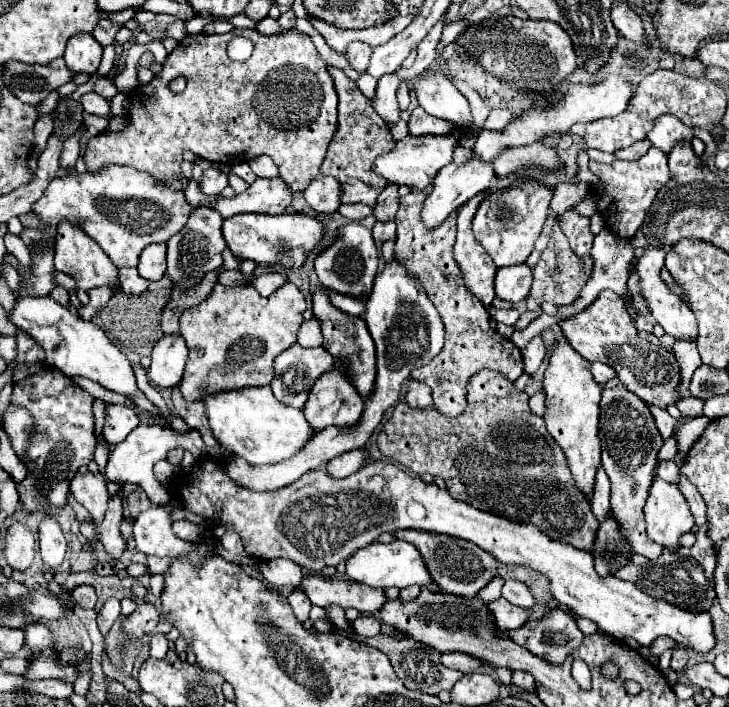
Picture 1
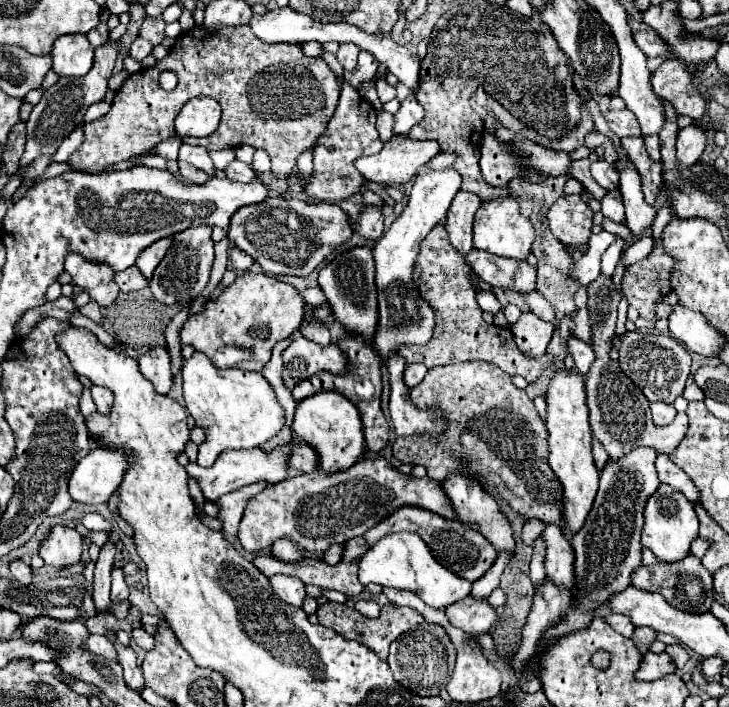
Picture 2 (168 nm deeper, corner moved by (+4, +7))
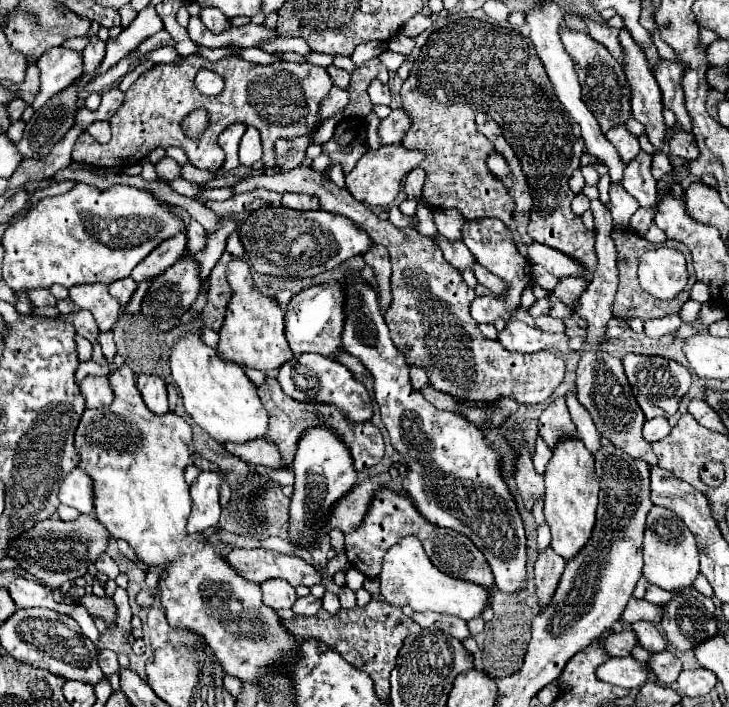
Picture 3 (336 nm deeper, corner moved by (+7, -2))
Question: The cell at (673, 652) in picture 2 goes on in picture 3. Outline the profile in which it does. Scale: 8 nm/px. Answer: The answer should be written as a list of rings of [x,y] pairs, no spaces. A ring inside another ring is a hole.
[[[671,651],[653,653],[651,659],[649,659],[649,665],[651,665],[653,673],[657,675],[657,679],[661,683],[665,683],[665,685],[675,683],[677,677],[679,677],[679,673],[681,673],[681,661]]]

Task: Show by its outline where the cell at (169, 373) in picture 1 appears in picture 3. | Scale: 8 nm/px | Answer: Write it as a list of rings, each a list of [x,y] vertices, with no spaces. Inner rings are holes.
[[[139,375],[137,377],[137,387],[143,395],[145,405],[155,411],[155,413],[167,413],[167,389],[165,389],[165,381],[157,375]]]

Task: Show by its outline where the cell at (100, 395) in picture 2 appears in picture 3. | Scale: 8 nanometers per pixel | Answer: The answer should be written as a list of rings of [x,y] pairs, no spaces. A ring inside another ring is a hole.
[[[87,375],[79,387],[81,387],[81,393],[85,397],[85,407],[89,407],[89,409],[107,407],[113,401],[113,393],[111,393],[107,377]]]

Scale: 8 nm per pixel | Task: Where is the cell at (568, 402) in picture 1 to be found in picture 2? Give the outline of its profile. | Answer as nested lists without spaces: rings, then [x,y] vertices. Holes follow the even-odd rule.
[[[560,370],[550,382],[546,402],[546,428],[550,450],[548,464],[562,482],[562,518],[566,520],[566,524],[562,524],[562,532],[564,536],[572,536],[582,528],[598,490],[598,468],[592,458],[592,432],[588,424],[584,378],[576,370]]]

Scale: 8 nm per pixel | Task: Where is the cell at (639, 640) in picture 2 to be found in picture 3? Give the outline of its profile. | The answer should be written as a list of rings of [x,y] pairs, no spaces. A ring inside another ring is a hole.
[[[621,631],[621,633],[613,633],[609,639],[605,639],[605,649],[609,655],[617,655],[617,657],[625,657],[631,655],[633,647],[637,647],[637,635],[635,631]]]

